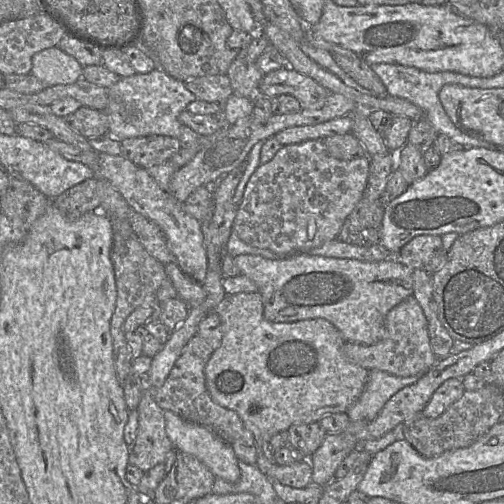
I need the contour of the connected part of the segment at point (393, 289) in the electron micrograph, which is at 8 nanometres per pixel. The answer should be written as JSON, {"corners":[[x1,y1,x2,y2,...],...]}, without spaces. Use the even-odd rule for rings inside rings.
{"corners":[[299,254,288,259,268,259,259,255,235,256,234,263,241,275,251,279,262,296,264,317,275,323,292,323,323,318,332,323,346,342,374,345,384,338,387,313,413,295,413,269,389,257,377,262]]}

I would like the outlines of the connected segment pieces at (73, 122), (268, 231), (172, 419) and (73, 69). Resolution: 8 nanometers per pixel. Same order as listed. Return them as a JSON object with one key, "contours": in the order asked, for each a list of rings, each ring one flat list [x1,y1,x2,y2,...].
{"contours":[[[81,106,77,111,63,117,74,131,88,138,109,133,108,118,103,111]],[[324,139,282,146,267,163,251,175,238,206,232,230,250,246,277,254,301,253,338,238,340,230,355,206,364,197,369,178,369,157,339,160,329,155]],[[164,410,166,433,177,451,191,454,204,463,211,473,235,483,241,471,232,446,210,429,184,420,170,410]],[[52,47,32,57,31,74,47,87,73,84,82,78,83,67,60,48]]]}

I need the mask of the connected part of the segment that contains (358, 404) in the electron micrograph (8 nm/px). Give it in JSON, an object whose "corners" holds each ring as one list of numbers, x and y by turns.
{"corners":[[370,370,363,393,347,411,351,422,372,421,393,395,404,387,416,383,423,375,400,377,382,370]]}

